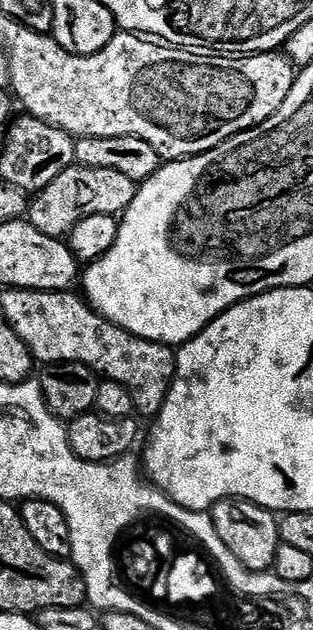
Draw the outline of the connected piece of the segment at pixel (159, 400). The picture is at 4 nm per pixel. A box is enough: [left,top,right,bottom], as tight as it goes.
[23,308,177,419]

